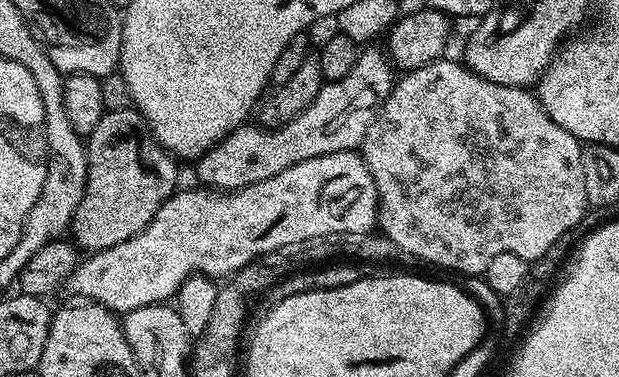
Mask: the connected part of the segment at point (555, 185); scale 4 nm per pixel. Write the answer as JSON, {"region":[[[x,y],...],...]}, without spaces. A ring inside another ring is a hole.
{"region":[[[441,57],[430,65],[422,65],[413,71],[403,72],[395,80],[392,92],[384,106],[370,125],[362,144],[364,164],[374,177],[374,185],[380,197],[380,213],[378,227],[390,240],[397,252],[405,251],[416,259],[425,259],[436,267],[449,267],[452,271],[461,271],[464,277],[483,276],[486,265],[498,257],[498,253],[518,253],[518,257],[529,261],[542,257],[558,237],[567,231],[576,231],[584,219],[584,211],[589,210],[586,197],[586,184],[582,182],[582,144],[562,125],[558,125],[542,109],[531,90],[510,85],[498,85],[494,81],[486,81],[478,73],[474,73],[463,62]]]}

